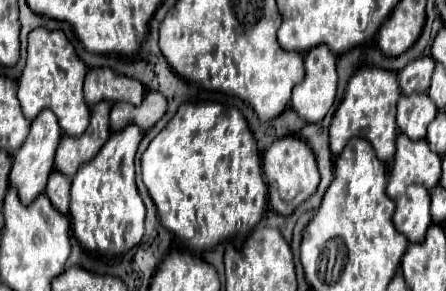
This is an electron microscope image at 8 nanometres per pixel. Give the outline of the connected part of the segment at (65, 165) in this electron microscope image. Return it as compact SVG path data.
M98 102L98 106L92 108L88 130L78 138L72 138L72 136L62 138L54 160L54 166L58 172L70 178L76 174L76 170L82 164L90 162L100 152L100 148L106 144L110 136L110 126L108 126L110 108L112 108L110 102Z

